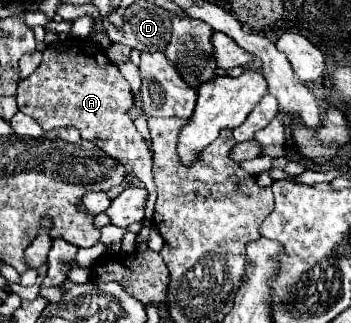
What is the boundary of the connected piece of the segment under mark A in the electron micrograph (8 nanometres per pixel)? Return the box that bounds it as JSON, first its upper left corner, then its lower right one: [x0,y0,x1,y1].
[17,37,157,219]

